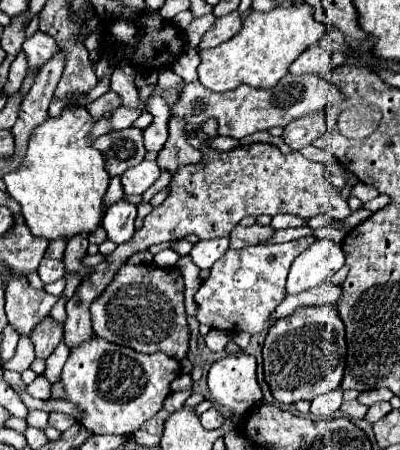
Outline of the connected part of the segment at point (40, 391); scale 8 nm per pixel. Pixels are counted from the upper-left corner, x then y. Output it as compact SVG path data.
M39 375L27 385L26 391L34 398L45 400L51 397L51 389L50 382L43 375Z

